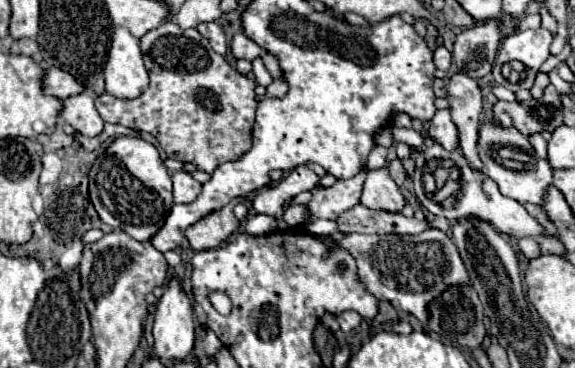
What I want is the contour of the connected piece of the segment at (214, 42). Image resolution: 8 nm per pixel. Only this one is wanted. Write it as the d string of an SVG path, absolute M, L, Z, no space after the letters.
M202 23L202 25L198 25L196 29L210 41L210 45L212 45L212 49L214 49L216 53L226 55L226 49L228 49L226 37L224 37L224 31L222 31L216 23Z

